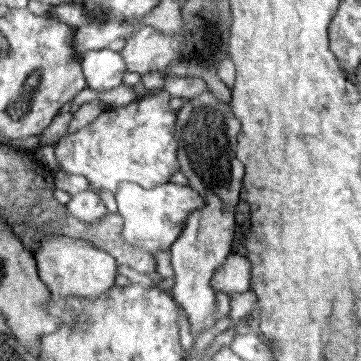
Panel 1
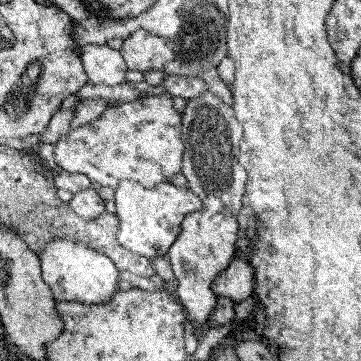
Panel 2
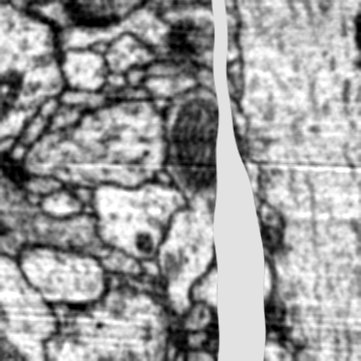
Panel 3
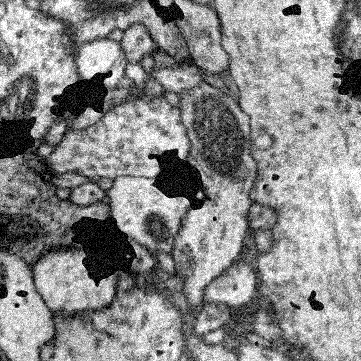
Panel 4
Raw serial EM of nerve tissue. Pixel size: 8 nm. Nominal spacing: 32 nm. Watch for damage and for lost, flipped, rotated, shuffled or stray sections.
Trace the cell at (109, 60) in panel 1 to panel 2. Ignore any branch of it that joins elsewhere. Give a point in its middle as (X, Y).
(103, 66)

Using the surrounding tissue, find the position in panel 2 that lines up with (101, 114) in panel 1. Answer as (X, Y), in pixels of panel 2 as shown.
(105, 110)

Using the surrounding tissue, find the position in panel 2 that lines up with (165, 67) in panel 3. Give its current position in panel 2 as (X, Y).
(176, 65)

